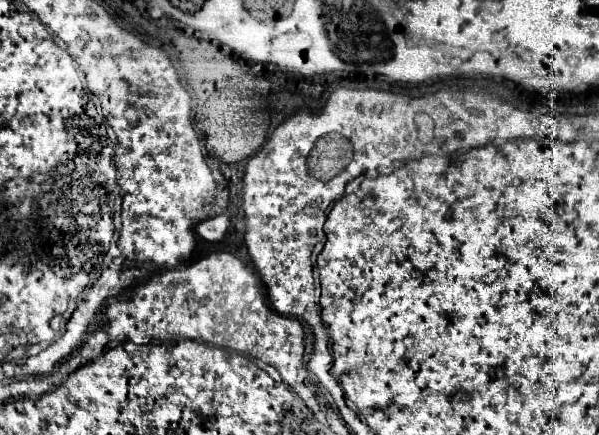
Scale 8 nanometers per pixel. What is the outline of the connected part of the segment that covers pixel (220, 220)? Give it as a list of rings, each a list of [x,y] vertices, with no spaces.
[[[217,215],[217,217],[211,217],[203,223],[197,225],[197,233],[205,239],[205,241],[211,241],[211,243],[221,243],[229,231],[229,217],[227,215]]]

